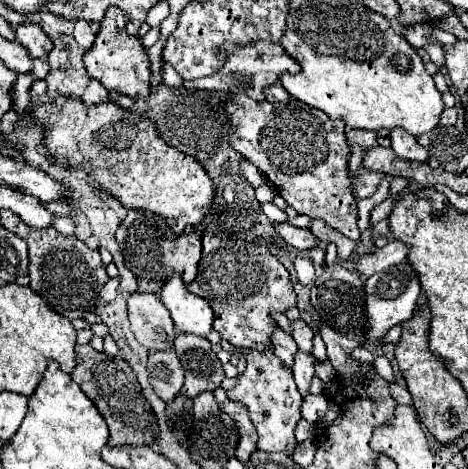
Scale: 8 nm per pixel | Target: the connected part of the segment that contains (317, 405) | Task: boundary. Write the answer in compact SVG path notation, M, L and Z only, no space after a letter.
M310 394L302 402L302 418L308 422L316 422L316 418L326 414L326 406L328 406L328 400L324 394L318 394L318 396Z

